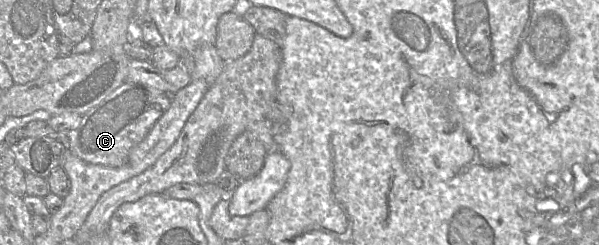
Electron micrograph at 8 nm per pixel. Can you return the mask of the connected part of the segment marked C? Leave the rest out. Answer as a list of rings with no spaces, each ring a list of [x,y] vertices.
[[[125,81],[86,112],[76,129],[67,133],[67,150],[91,164],[120,167],[128,162],[132,148],[144,139],[170,104],[171,95],[153,87]]]

